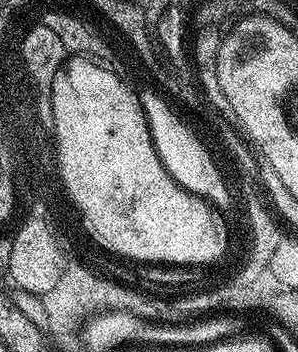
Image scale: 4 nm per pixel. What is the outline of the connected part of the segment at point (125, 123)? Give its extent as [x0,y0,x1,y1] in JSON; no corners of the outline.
[52,57,224,259]

